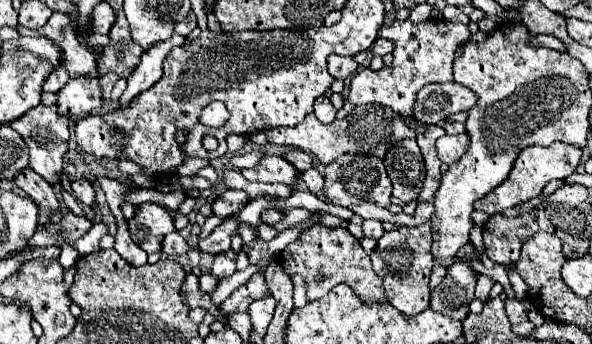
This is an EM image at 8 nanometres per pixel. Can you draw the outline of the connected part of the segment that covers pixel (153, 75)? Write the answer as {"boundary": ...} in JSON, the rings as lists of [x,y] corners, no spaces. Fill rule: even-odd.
{"boundary":[[[172,35],[170,41],[160,41],[150,51],[142,53],[142,61],[138,63],[138,69],[128,77],[128,87],[120,99],[120,109],[126,109],[142,91],[150,89],[160,77],[162,77],[162,61],[170,53],[172,47],[184,45],[186,37]]]}

